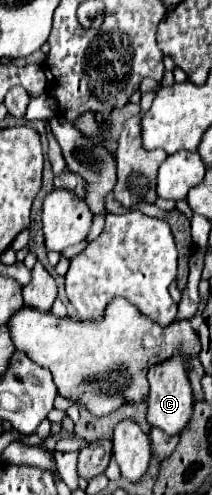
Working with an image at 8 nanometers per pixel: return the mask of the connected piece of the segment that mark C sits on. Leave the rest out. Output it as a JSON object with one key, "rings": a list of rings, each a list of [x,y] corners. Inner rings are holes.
{"rings":[[[175,352],[169,360],[151,366],[149,384],[151,384],[151,392],[147,398],[149,424],[161,428],[167,434],[179,434],[181,428],[185,428],[185,424],[189,424],[189,420],[193,416],[193,404],[195,404],[193,388],[191,388],[191,382],[187,378],[187,368],[183,362],[183,354]]]}

